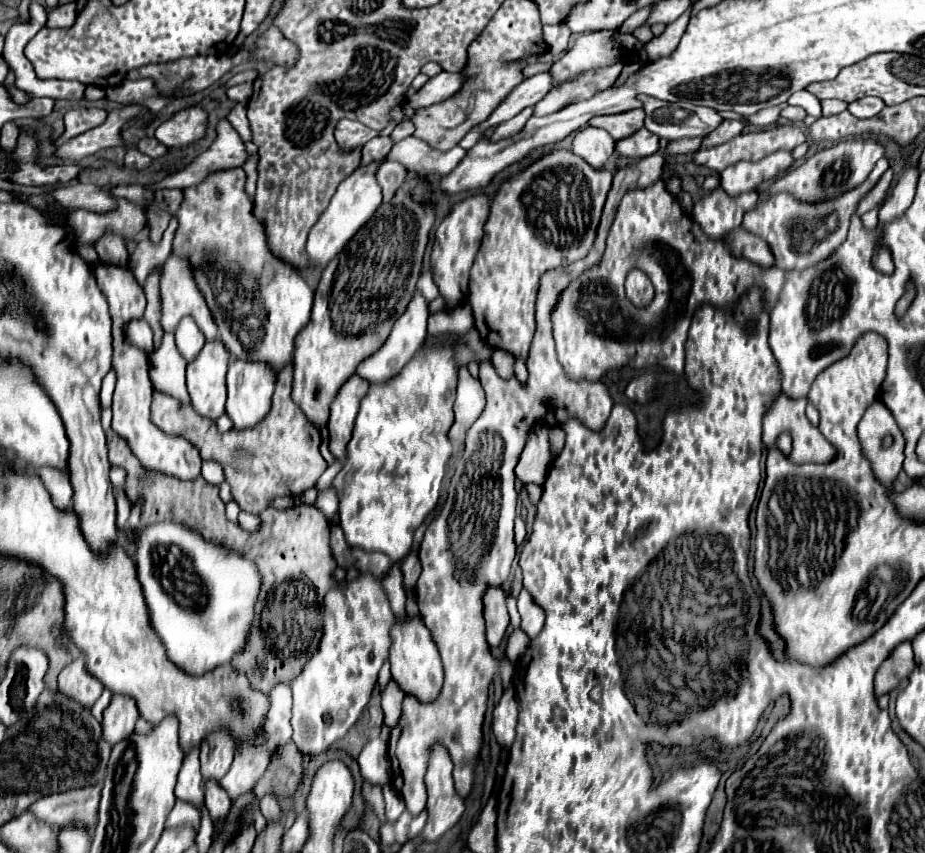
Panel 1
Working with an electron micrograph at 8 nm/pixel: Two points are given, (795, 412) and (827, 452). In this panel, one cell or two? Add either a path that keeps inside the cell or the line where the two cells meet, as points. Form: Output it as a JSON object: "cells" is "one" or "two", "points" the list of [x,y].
{"cells":"one","points":[[796,424],[814,437]]}

